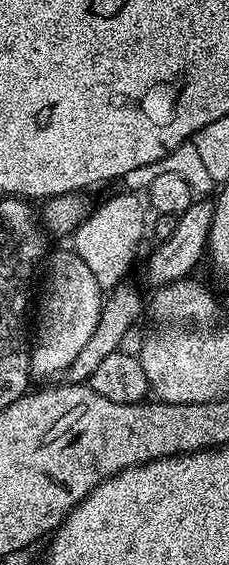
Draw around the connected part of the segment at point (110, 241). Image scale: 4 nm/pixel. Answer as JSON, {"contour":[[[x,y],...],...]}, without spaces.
{"contour":[[[129,194],[111,197],[100,209],[95,209],[83,217],[73,233],[75,239],[74,256],[80,257],[93,271],[97,283],[110,291],[124,280],[127,268],[135,257],[135,244],[143,237],[143,209],[139,201]]]}

